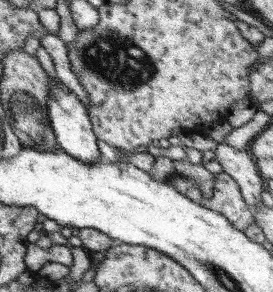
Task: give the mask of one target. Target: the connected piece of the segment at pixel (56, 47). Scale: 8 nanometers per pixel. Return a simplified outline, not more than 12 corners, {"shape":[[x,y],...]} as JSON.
{"shape":[[47,34],[40,45],[53,59],[61,82],[89,110],[89,94],[71,69],[65,43]]}

